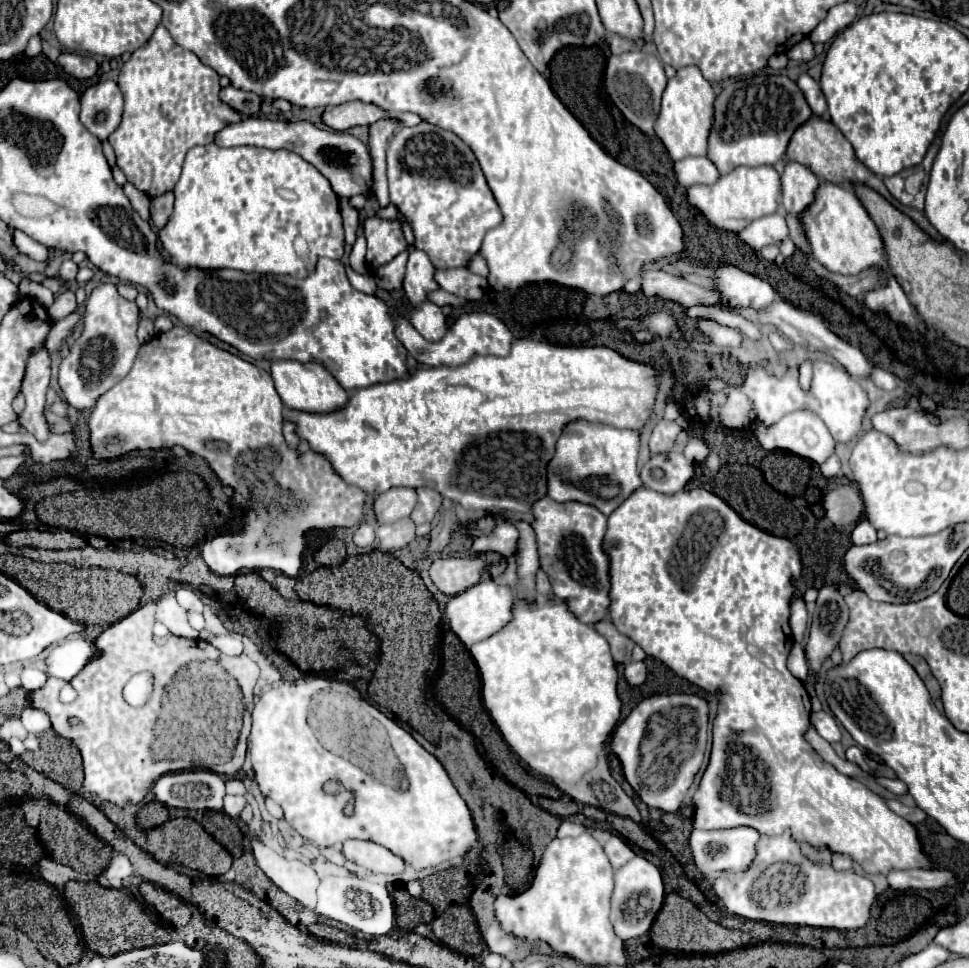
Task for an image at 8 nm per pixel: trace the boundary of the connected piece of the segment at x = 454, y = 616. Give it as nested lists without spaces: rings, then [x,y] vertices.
[[[490,579],[490,581],[476,583],[474,587],[470,587],[468,591],[460,595],[454,595],[446,605],[446,615],[448,615],[452,631],[460,637],[460,641],[466,647],[472,647],[474,643],[492,637],[496,631],[500,631],[512,621],[514,603],[516,603],[514,589],[508,585],[498,585]]]

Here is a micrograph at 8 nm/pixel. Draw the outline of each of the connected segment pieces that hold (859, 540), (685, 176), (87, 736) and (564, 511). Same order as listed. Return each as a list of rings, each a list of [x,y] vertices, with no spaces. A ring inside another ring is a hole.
[[[860,519],[858,525],[852,531],[852,541],[854,545],[866,545],[876,541],[876,529],[868,523],[868,519]]]
[[[684,157],[673,161],[673,169],[678,183],[684,187],[708,185],[720,177],[716,165],[708,157]]]
[[[152,603],[104,629],[96,637],[96,647],[100,647],[100,655],[96,655],[96,659],[92,659],[92,663],[88,663],[68,683],[46,681],[44,687],[28,693],[30,705],[50,717],[54,733],[78,747],[84,765],[82,785],[90,797],[96,796],[94,804],[101,811],[102,805],[106,803],[114,803],[120,807],[128,803],[140,803],[158,777],[172,771],[198,767],[198,763],[176,761],[176,753],[180,753],[180,723],[214,721],[214,661],[218,661],[238,681],[248,711],[252,707],[252,689],[260,673],[258,665],[246,655],[224,655],[208,641],[182,639],[172,641],[170,647],[156,645],[156,641],[146,635],[142,627],[138,631],[136,621],[152,621]],[[206,661],[210,661],[210,677],[206,677],[204,673]],[[142,671],[152,673],[154,693],[146,707],[136,709],[124,701],[122,689],[134,673]],[[72,715],[78,715],[84,725],[70,725],[68,719]]]
[[[548,497],[532,505],[532,529],[536,533],[540,567],[552,581],[558,599],[564,599],[568,611],[582,623],[596,623],[608,613],[608,557],[602,551],[602,537],[606,533],[606,517],[592,505],[584,503],[556,503]]]

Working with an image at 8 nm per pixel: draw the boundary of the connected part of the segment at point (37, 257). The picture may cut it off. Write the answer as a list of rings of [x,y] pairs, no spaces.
[[[14,231],[14,245],[18,247],[20,253],[32,257],[34,261],[46,261],[48,259],[48,249],[22,231]]]

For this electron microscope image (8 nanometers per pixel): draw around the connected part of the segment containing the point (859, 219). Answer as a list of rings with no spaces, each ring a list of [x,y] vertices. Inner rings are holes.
[[[822,181],[816,189],[812,203],[798,215],[798,219],[810,245],[810,257],[828,271],[850,275],[860,273],[872,265],[888,269],[882,237],[848,185],[834,185],[830,181]]]

